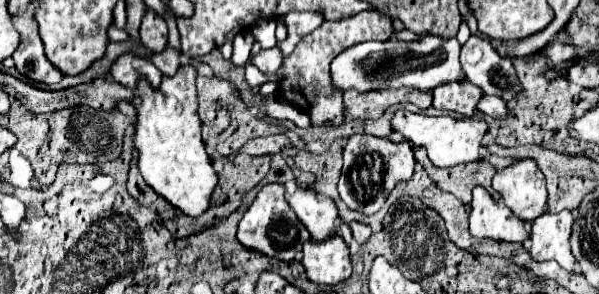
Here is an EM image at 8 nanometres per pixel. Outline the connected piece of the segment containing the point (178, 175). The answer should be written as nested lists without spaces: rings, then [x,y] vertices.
[[[189,63],[181,65],[173,77],[163,75],[161,85],[153,89],[145,77],[137,79],[137,121],[135,121],[135,149],[139,151],[139,171],[145,183],[165,197],[173,207],[197,217],[207,209],[213,193],[217,173],[205,153],[201,141],[201,121],[197,117],[197,69]]]

